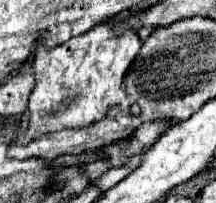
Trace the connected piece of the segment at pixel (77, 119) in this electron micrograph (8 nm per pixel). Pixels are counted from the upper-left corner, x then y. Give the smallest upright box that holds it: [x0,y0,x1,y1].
[25,17,141,141]

